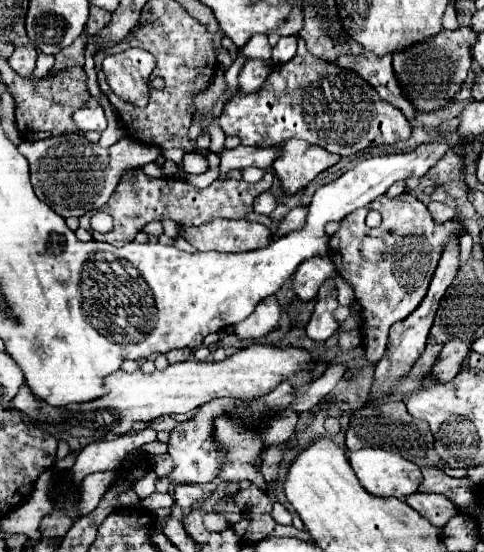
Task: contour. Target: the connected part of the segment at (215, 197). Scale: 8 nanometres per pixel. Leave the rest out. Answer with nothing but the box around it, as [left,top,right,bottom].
[80,168,274,246]

